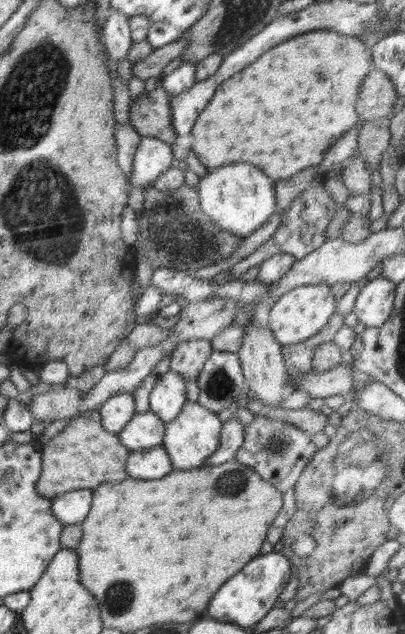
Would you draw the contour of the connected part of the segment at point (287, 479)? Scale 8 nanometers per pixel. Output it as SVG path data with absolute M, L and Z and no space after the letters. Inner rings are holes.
M255 416L251 423L245 427L243 444L238 448L234 458L254 469L254 472L258 473L262 480L269 482L275 489L278 489L283 497L283 504L278 512L278 517L274 519L274 523L268 531L268 539L266 539L272 545L282 537L288 520L297 511L296 481L300 478L301 471L306 469L316 453L316 445L307 432L302 431L292 422Z

